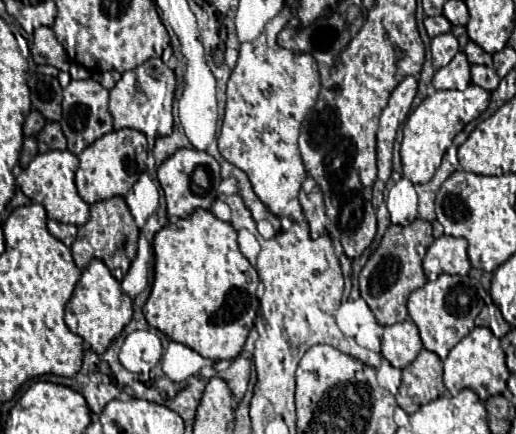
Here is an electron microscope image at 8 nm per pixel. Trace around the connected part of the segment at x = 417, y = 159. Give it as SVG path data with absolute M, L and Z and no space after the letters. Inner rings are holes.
M469 84L467 90L437 90L427 96L407 118L403 126L403 142L401 142L401 164L403 176L413 184L425 184L433 178L435 170L441 164L443 154L451 146L453 138L463 130L465 124L479 118L479 114L489 104L489 92L481 86Z

